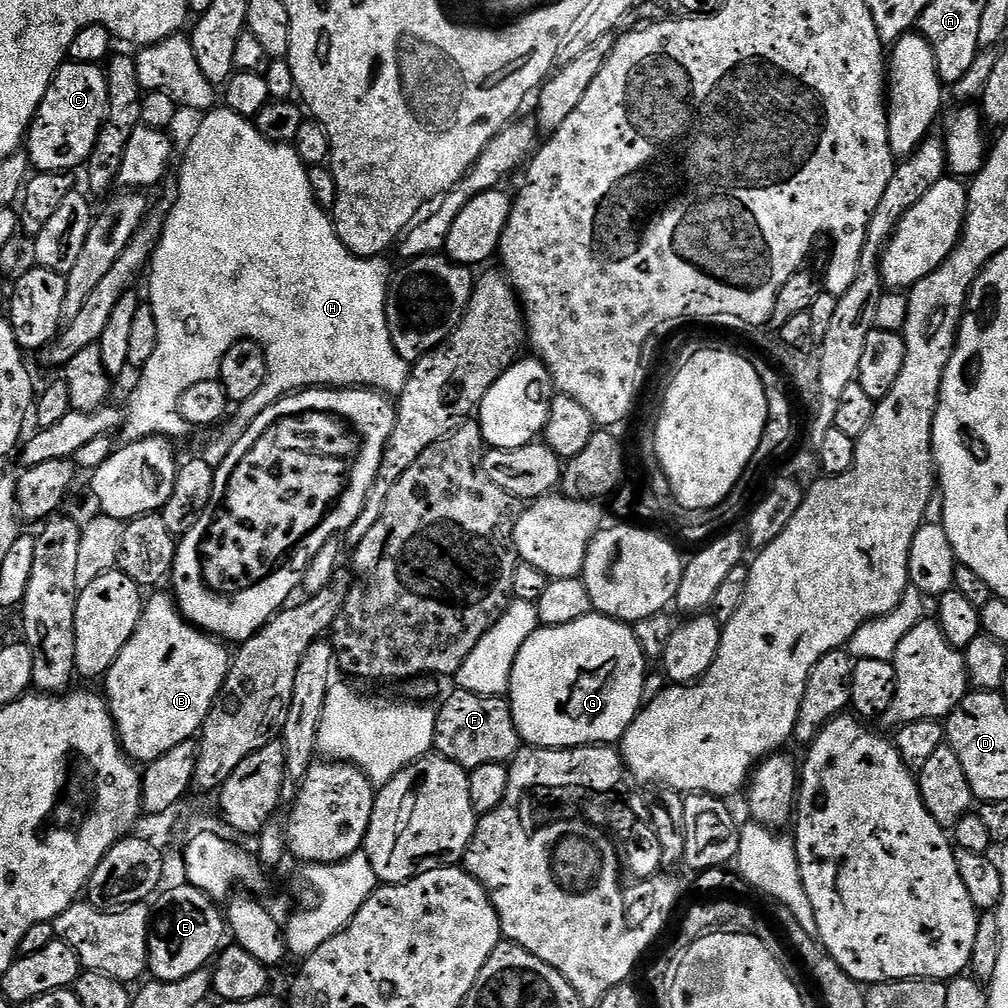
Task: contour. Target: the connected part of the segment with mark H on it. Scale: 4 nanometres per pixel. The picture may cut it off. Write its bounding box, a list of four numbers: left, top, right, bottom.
[122,106,410,470]

